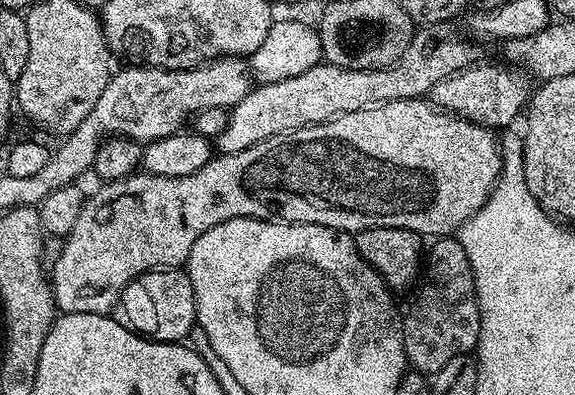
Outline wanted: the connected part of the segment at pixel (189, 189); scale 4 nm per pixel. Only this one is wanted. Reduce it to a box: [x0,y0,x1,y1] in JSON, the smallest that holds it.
[50,98,500,314]

